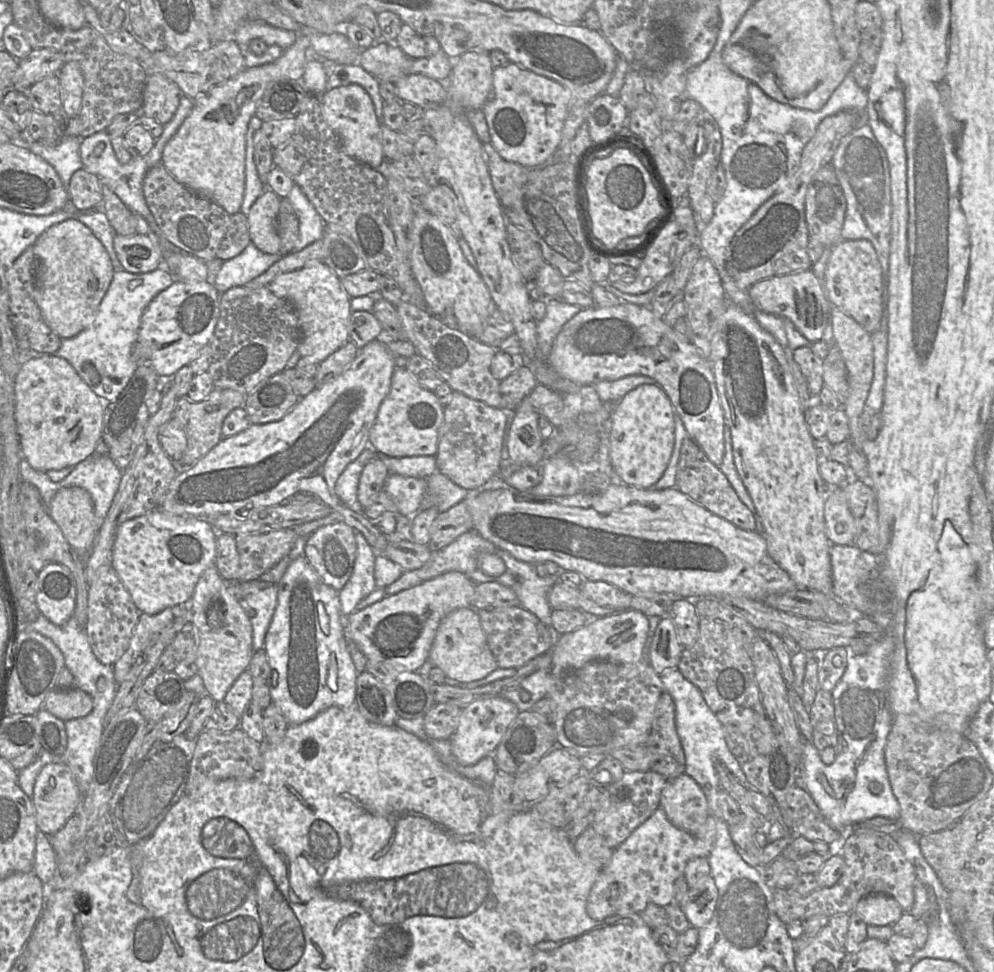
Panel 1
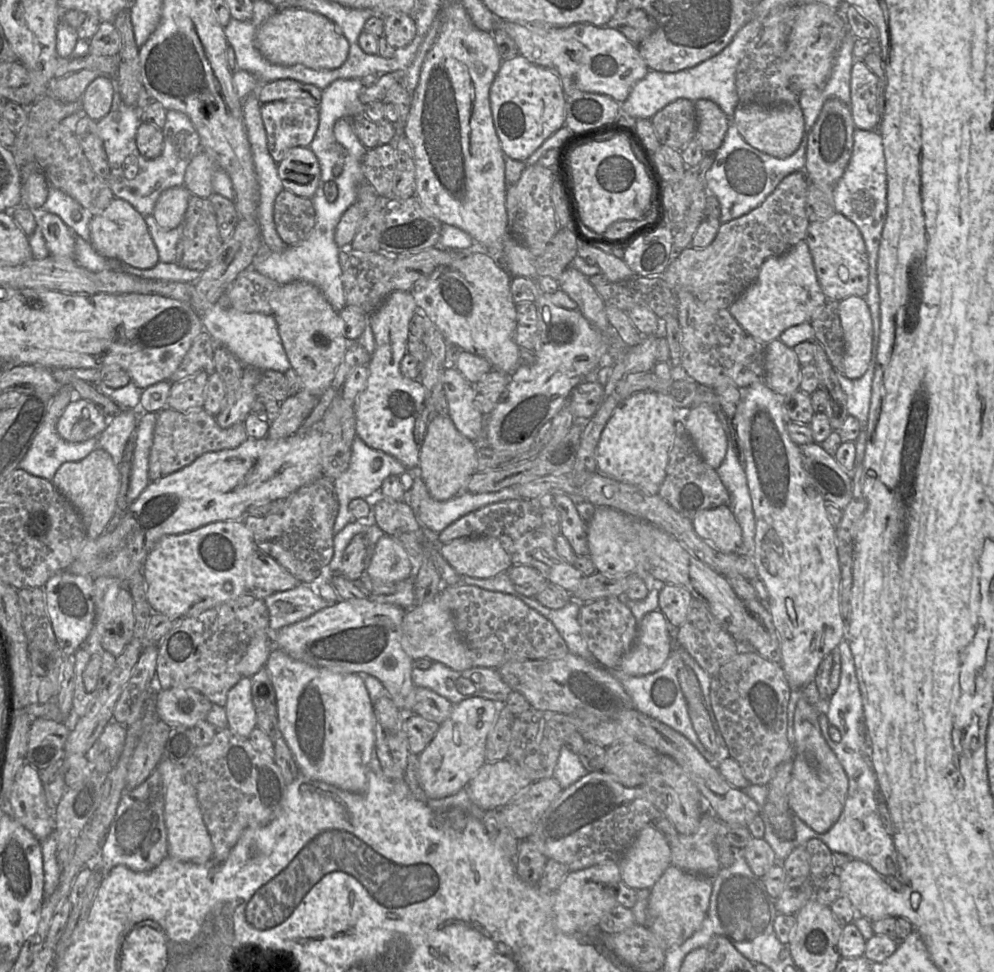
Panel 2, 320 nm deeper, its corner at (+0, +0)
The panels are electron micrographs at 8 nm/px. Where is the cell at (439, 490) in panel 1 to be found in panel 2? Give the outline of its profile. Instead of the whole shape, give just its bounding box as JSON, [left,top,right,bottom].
[405,471,522,533]

